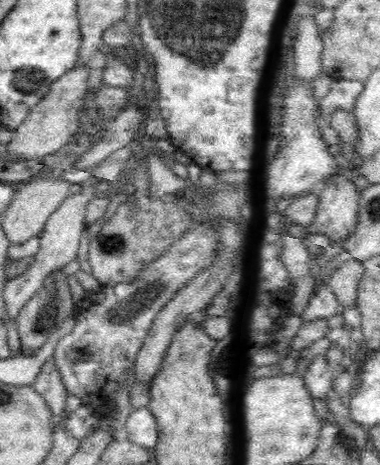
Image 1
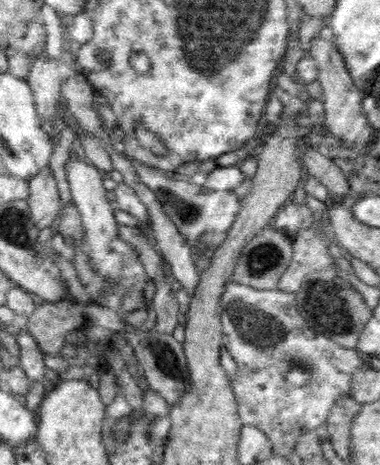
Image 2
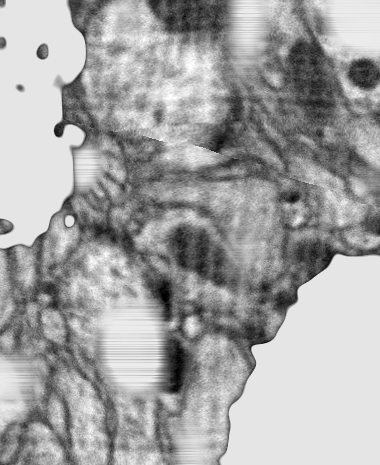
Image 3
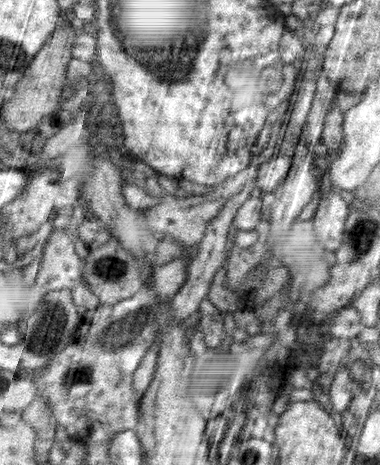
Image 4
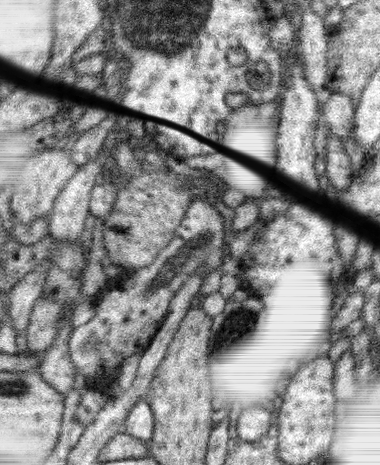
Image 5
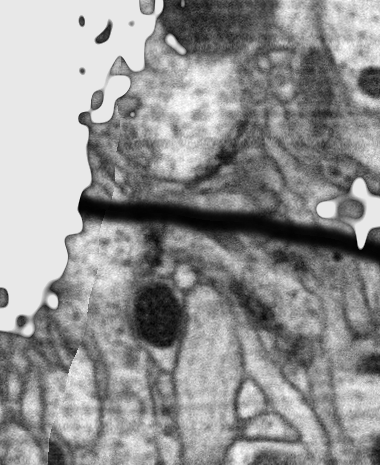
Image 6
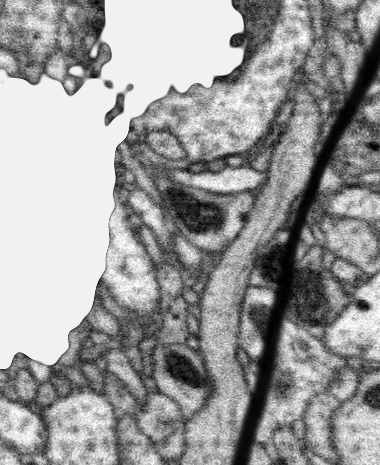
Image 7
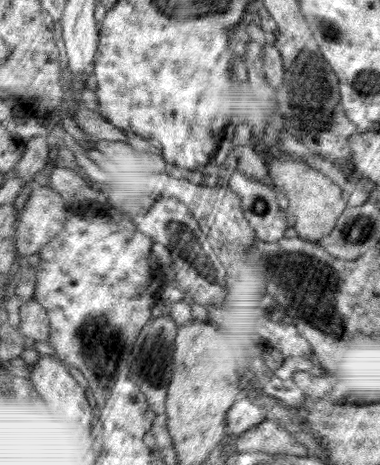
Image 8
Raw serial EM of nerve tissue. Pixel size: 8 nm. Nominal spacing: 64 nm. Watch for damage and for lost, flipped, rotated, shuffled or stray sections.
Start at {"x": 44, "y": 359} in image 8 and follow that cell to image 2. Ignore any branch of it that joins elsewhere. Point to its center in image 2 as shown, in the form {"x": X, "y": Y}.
{"x": 72, "y": 419}

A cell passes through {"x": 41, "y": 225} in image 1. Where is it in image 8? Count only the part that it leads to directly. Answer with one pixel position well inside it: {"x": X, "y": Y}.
{"x": 316, "y": 203}

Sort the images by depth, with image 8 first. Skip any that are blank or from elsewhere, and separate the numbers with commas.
8, 3, 6, 5, 1, 4, 2, 7

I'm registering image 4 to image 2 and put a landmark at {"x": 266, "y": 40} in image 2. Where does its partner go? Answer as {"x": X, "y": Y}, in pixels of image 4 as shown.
{"x": 113, "y": 50}

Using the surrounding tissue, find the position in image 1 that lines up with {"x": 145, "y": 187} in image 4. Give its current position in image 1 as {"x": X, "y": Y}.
{"x": 179, "y": 171}

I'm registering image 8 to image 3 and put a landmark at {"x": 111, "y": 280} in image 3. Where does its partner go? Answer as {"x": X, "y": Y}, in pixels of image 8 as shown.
{"x": 101, "y": 258}

